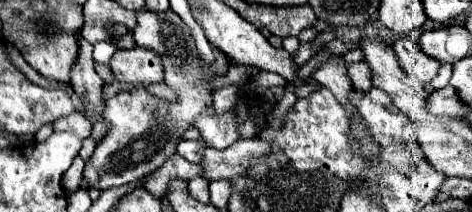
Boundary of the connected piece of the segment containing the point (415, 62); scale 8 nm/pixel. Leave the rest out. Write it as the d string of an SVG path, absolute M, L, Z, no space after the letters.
M409 33L405 37L399 37L395 43L393 43L393 49L399 57L399 63L403 65L403 69L419 79L423 85L427 85L439 71L441 63L437 63L437 59L425 55L421 51L421 47L417 47L417 33Z

